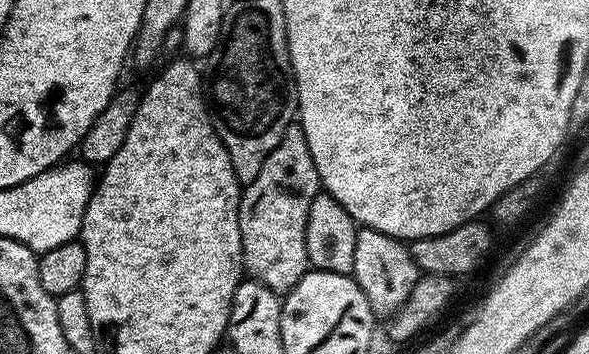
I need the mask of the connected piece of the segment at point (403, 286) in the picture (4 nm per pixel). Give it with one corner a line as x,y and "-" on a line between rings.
368,227
357,230
357,249
353,253
353,278
365,293
371,310
379,317
390,317
406,301
421,272
410,250
400,240

